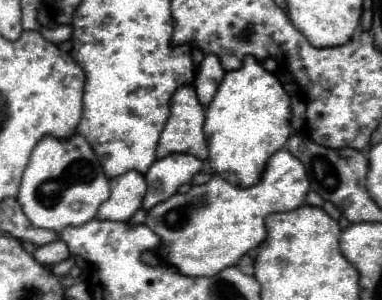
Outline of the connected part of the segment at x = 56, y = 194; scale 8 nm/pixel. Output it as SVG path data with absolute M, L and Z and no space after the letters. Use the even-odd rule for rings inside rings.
M43 137L37 143L17 195L17 201L33 227L61 233L63 227L83 225L97 215L97 209L105 199L109 199L109 179L105 177L101 163L85 137Z

